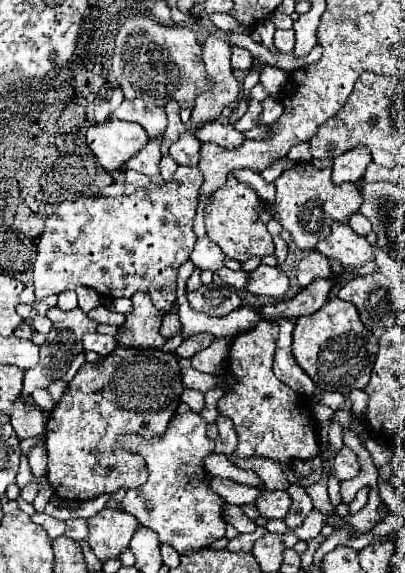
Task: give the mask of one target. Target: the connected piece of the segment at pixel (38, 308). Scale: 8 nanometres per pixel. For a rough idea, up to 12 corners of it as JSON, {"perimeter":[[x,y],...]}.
{"perimeter":[[55,295],[35,301],[29,309],[29,315],[45,315],[51,307],[57,305]]}

